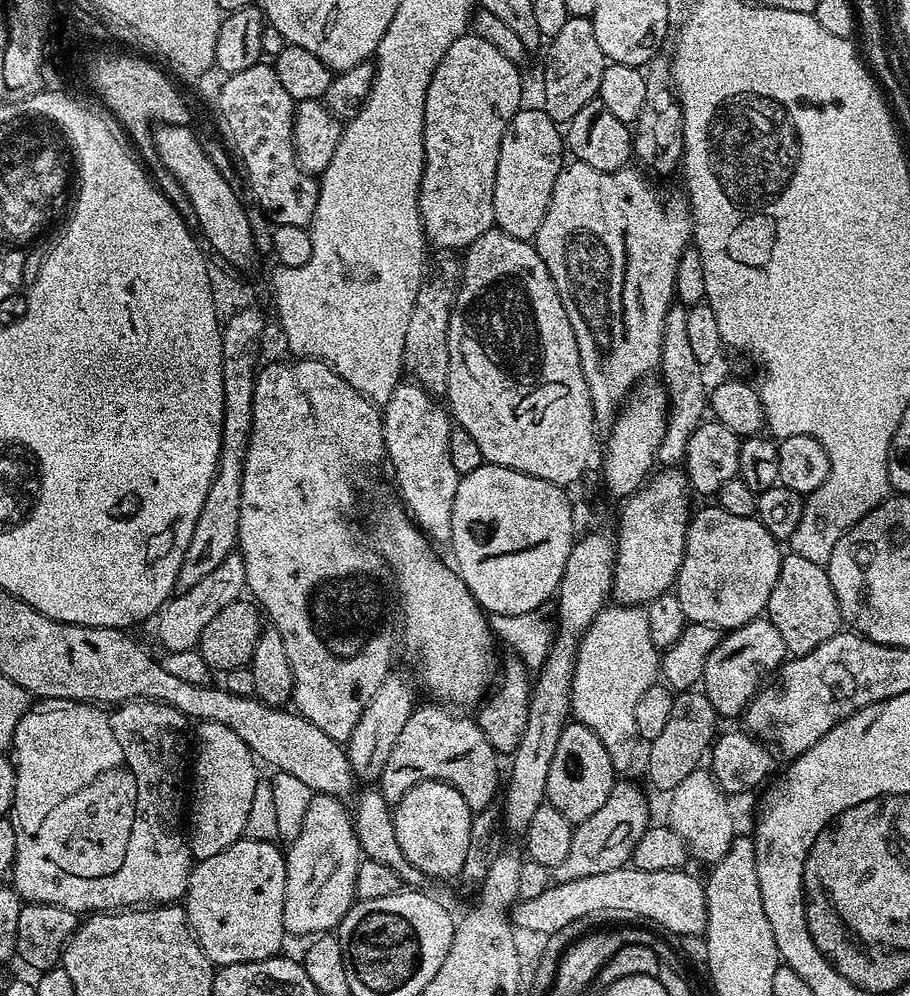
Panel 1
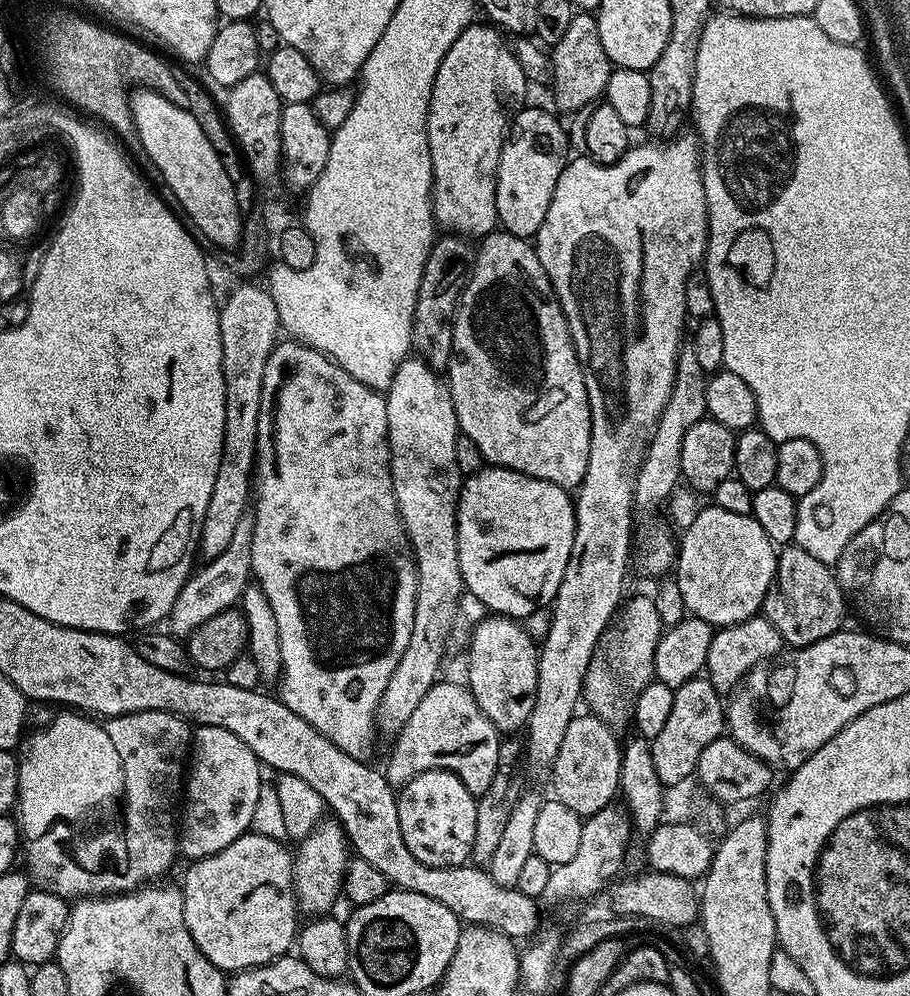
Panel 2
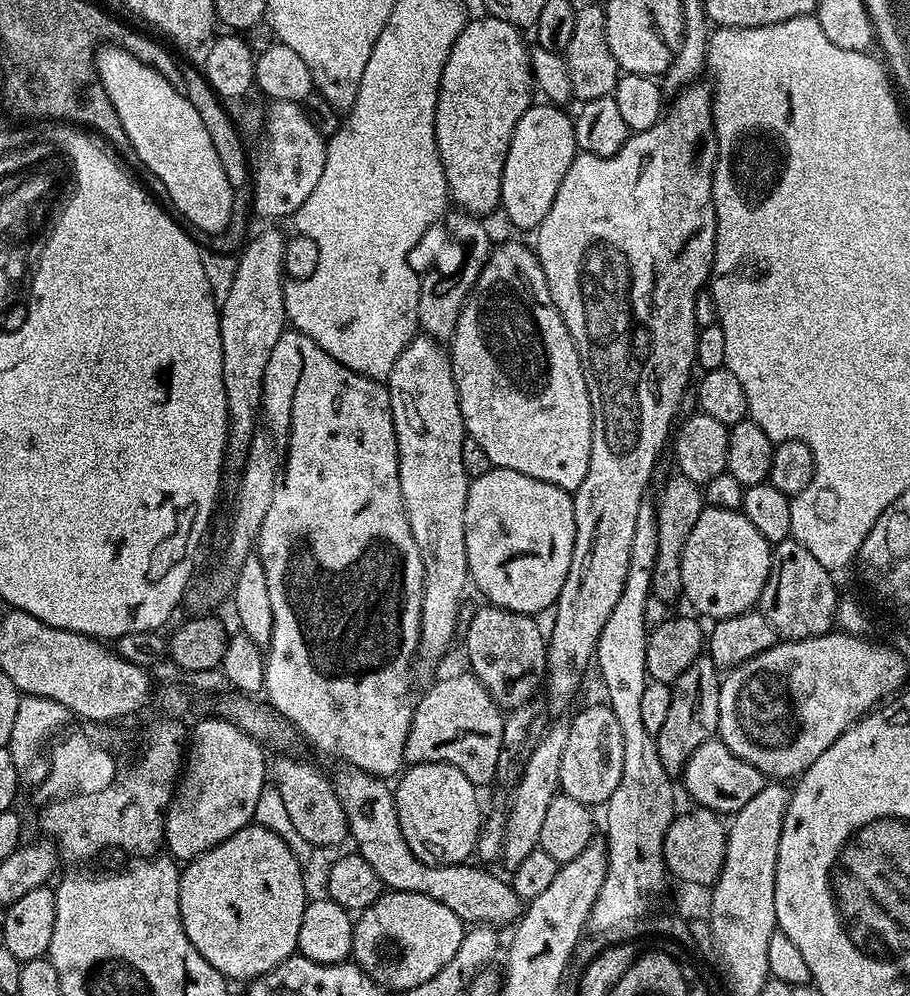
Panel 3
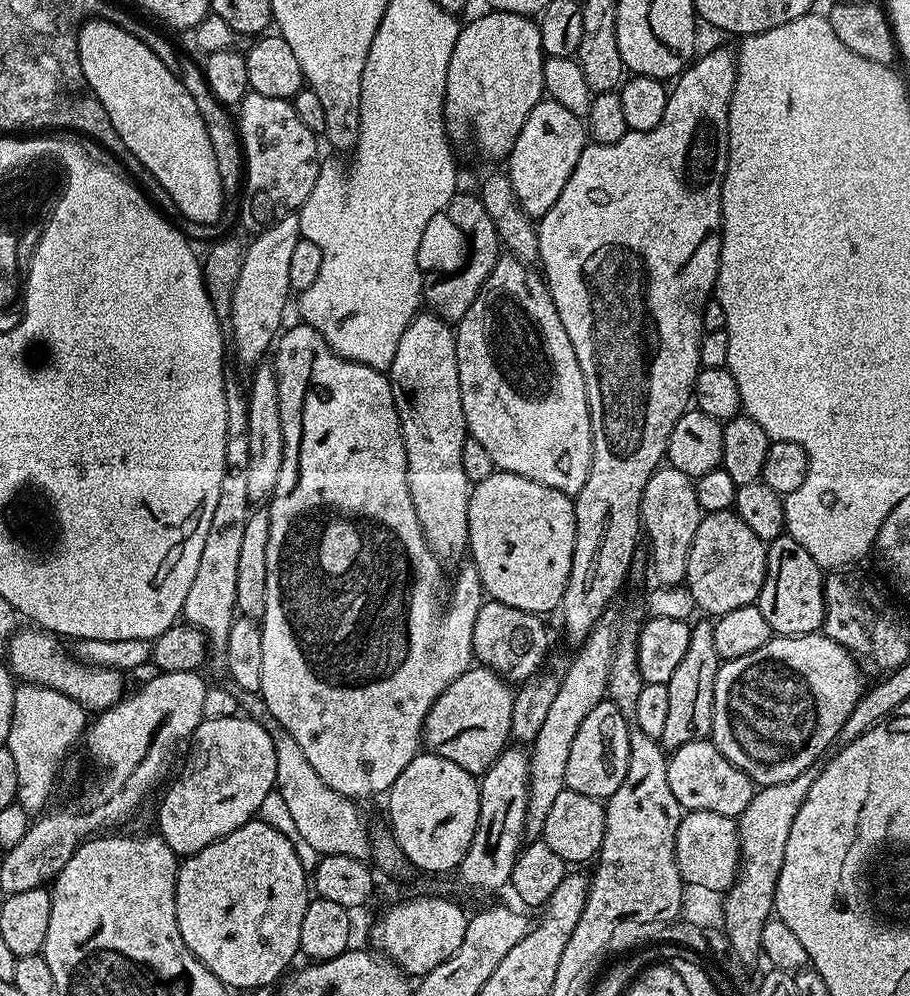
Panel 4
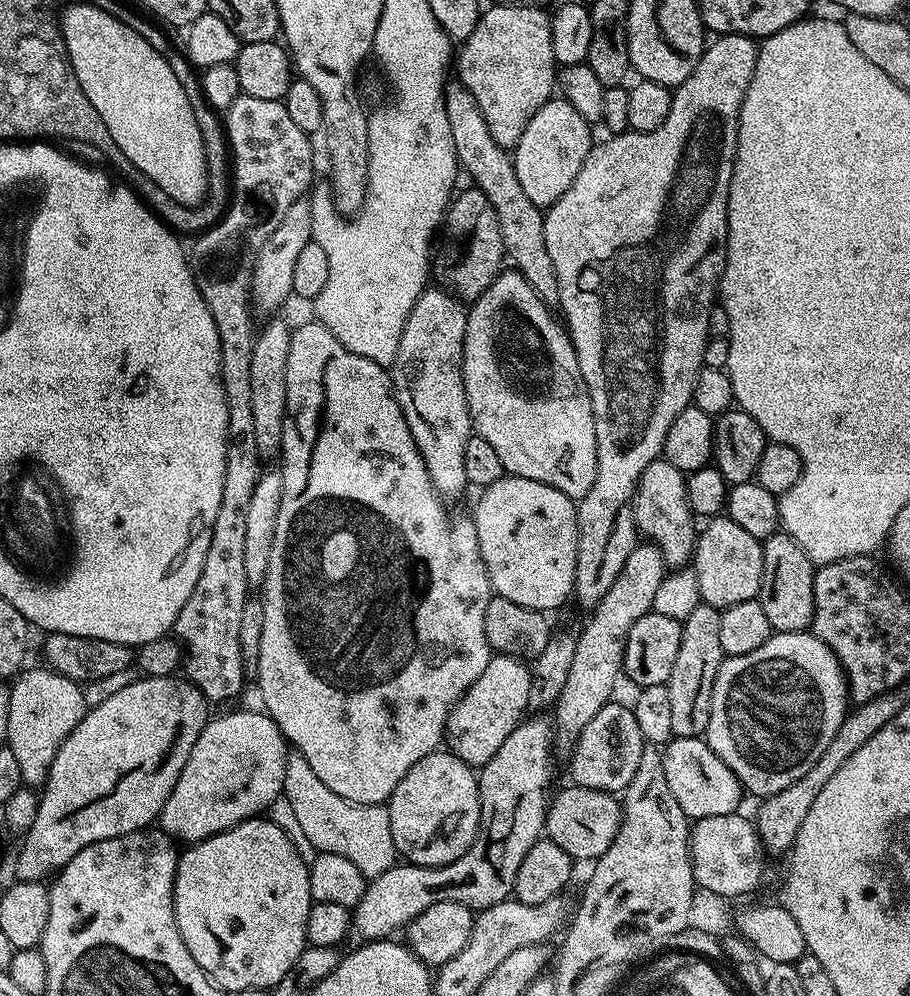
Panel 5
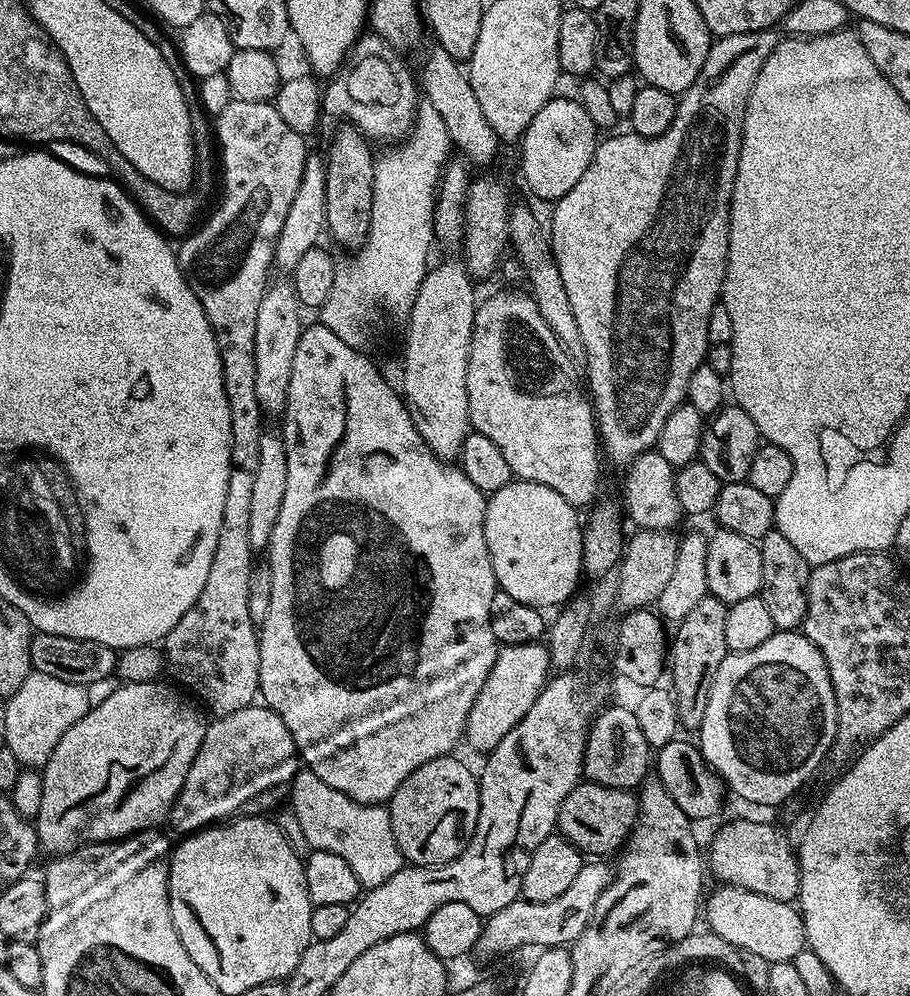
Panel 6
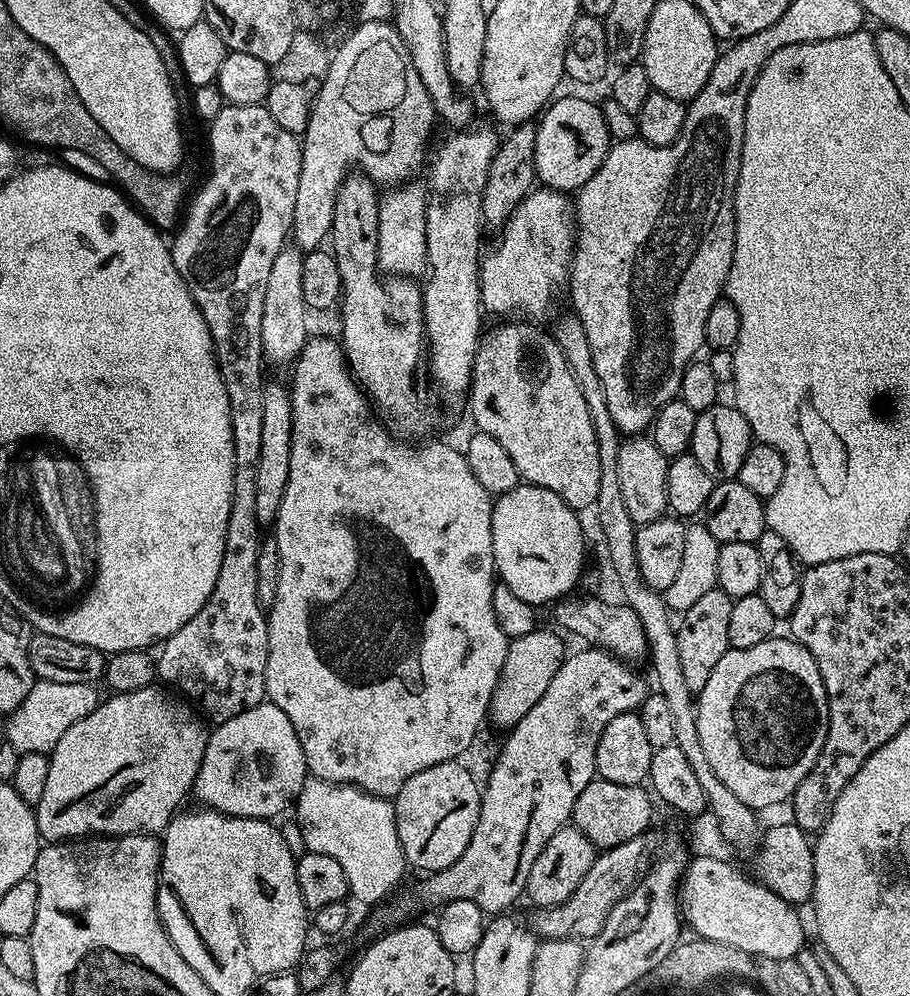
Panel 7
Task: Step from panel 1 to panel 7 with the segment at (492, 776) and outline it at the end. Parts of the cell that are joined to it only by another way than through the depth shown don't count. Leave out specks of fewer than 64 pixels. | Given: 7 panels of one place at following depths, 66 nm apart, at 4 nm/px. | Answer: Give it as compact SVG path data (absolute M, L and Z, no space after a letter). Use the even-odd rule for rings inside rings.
M537 630L515 637L508 645L508 657L492 695L492 704L488 707L491 723L496 723L503 730L510 730L519 720L526 718L534 702L546 694L546 686L554 682L554 674L558 674L565 659L564 644L552 632Z

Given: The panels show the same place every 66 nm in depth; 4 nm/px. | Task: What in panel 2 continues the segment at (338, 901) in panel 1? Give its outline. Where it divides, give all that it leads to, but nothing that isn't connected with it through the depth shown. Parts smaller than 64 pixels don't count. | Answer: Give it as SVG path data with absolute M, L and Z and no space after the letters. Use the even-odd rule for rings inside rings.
M325 818L314 826L314 830L304 840L299 841L294 852L292 879L296 881L296 902L301 913L309 912L312 918L327 913L341 895L344 871L350 859L350 845L344 829L335 819Z

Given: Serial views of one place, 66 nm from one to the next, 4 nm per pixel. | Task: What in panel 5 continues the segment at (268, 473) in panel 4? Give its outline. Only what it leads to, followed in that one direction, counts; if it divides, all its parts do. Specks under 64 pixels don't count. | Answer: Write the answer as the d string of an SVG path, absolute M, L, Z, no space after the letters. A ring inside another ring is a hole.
M272 318L264 329L256 332L254 354L250 354L250 390L254 413L254 439L258 442L258 454L268 458L281 451L284 443L286 418L286 357L290 355L292 328L284 320Z

